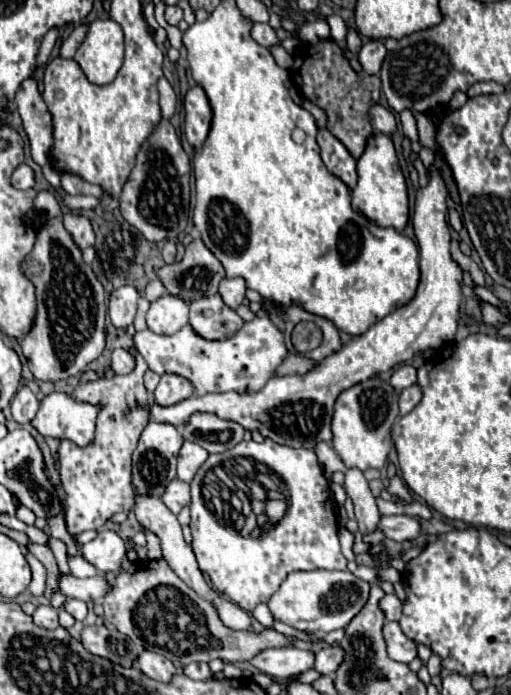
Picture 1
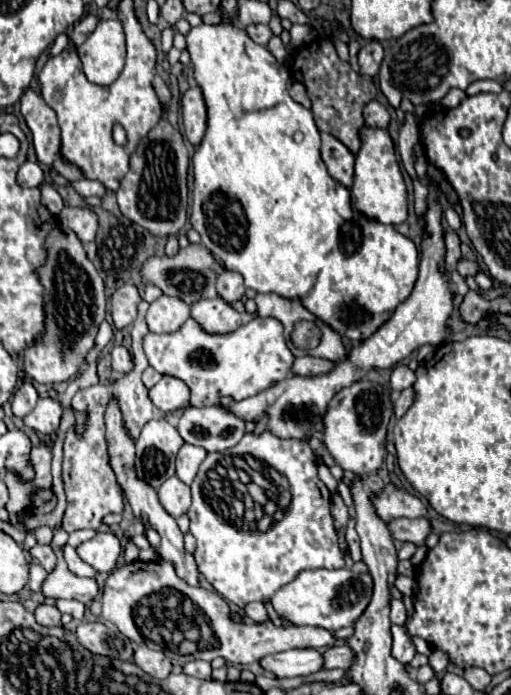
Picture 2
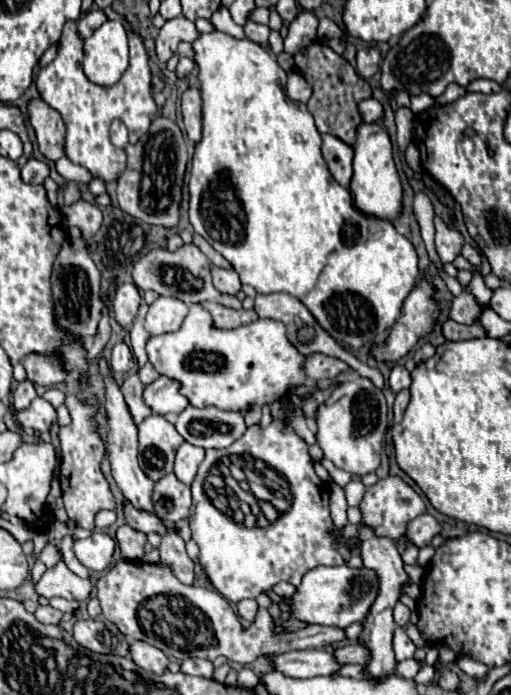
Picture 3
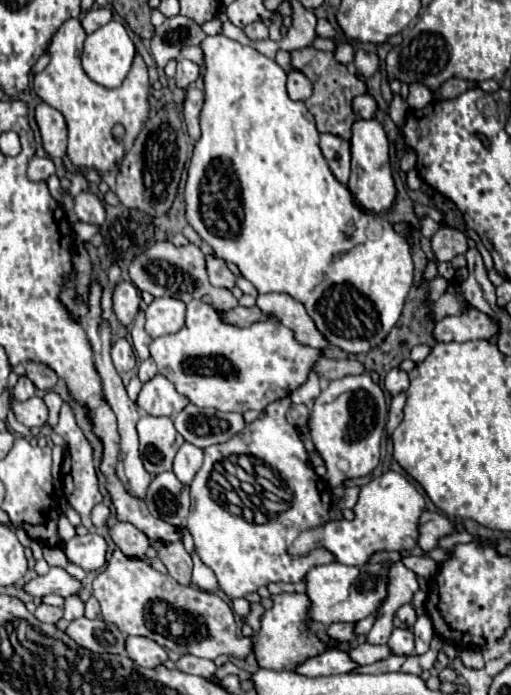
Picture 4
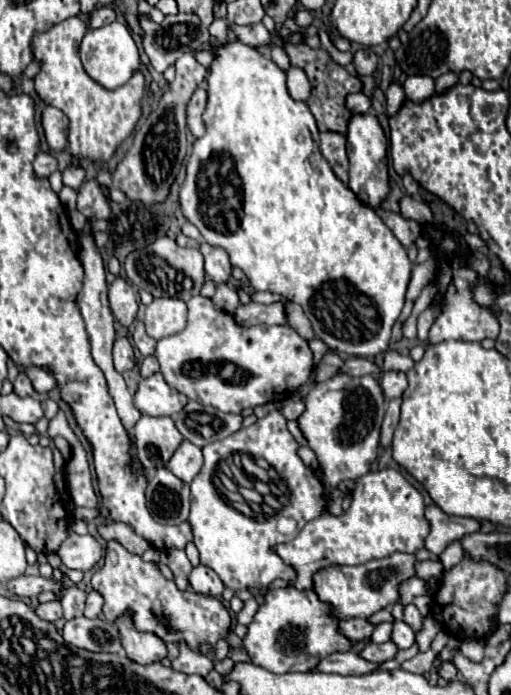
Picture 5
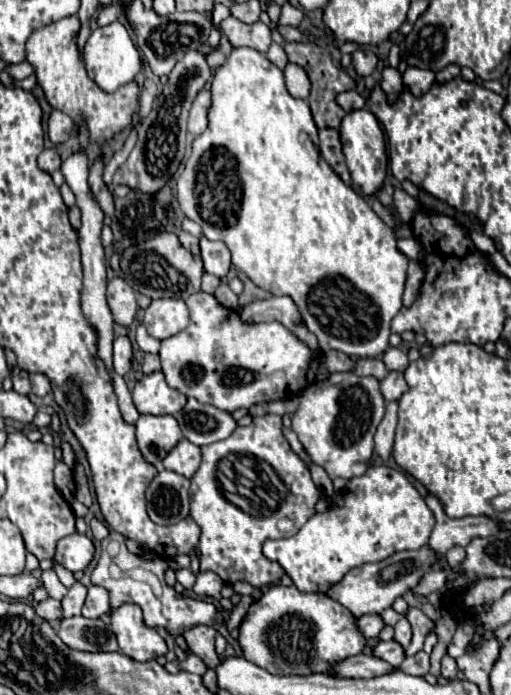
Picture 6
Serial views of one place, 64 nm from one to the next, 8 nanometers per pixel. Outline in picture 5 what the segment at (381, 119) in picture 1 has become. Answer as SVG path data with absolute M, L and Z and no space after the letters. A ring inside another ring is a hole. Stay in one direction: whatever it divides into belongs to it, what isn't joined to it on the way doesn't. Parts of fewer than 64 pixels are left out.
M362 92L360 94L352 94L352 96L346 96L346 108L354 114L364 114L364 112L368 112L368 108L370 108L370 98L368 96L364 96Z

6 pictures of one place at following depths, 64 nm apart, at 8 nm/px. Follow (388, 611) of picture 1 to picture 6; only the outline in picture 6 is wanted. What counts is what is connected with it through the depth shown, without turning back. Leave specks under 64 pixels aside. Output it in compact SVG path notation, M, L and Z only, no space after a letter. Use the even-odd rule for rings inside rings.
M412 606L412 608L408 610L408 616L406 616L406 618L408 618L408 622L412 624L412 632L414 632L412 644L405 649L405 654L408 657L422 650L424 638L426 638L436 626L434 626L434 622L432 622L420 608L416 608L416 606Z

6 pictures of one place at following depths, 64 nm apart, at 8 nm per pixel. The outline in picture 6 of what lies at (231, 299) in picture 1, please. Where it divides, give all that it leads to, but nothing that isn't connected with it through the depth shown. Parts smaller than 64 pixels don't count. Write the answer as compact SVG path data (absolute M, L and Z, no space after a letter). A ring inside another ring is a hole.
M200 236L200 250L202 250L204 270L208 274L224 278L230 270L230 252L228 252L226 244L220 240L212 242L206 236Z

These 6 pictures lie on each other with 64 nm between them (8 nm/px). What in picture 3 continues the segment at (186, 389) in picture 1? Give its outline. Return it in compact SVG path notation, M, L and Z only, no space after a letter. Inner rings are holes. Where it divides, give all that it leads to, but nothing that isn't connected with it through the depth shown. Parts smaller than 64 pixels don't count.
M160 376L152 384L144 388L144 404L154 414L180 414L190 402L186 396L180 394L180 384L176 380L170 380L166 376Z

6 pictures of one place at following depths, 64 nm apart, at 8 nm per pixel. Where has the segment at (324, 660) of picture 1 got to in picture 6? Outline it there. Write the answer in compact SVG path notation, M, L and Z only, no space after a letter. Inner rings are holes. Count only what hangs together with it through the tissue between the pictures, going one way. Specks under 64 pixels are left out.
M396 640L376 644L376 648L374 648L374 656L378 656L378 658L390 662L392 666L400 666L400 664L404 662L404 658L406 658L406 654L404 654L404 646L400 646Z

